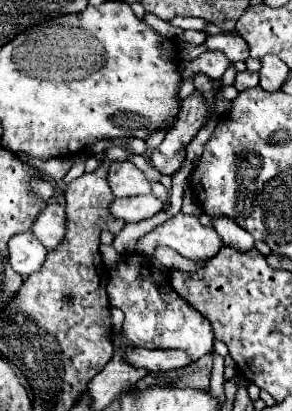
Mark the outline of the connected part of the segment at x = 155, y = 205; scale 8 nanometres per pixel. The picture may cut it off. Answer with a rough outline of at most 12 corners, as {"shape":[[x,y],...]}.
{"shape":[[153,194],[115,198],[111,212],[125,222],[165,210]]}

